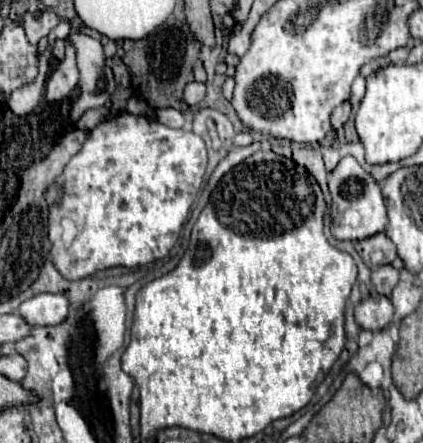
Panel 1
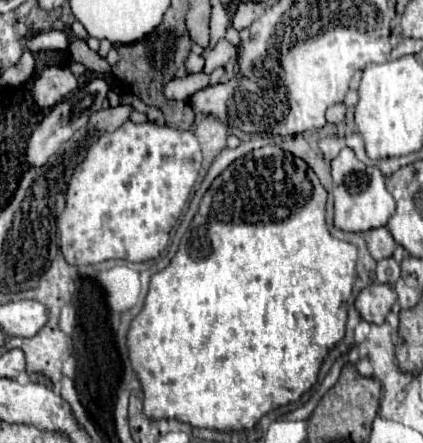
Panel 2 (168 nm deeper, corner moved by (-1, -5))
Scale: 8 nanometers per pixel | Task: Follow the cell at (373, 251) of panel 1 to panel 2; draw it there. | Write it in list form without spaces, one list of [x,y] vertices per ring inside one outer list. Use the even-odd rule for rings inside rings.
[[[377,227],[371,231],[365,231],[365,241],[367,241],[369,253],[373,255],[375,261],[391,257],[395,251],[395,241],[387,227]]]

